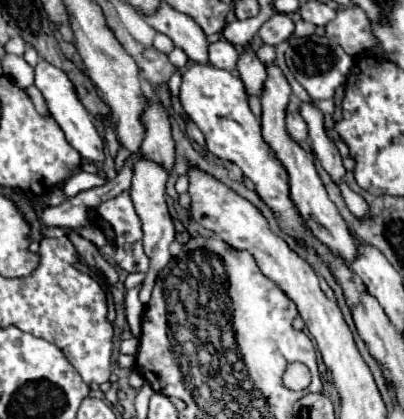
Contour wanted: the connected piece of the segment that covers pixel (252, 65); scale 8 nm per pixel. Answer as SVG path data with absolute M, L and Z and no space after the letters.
M252 49L240 55L238 73L244 83L246 93L262 97L262 89L264 89L264 81L266 81L266 67L258 61L258 57L254 55Z

